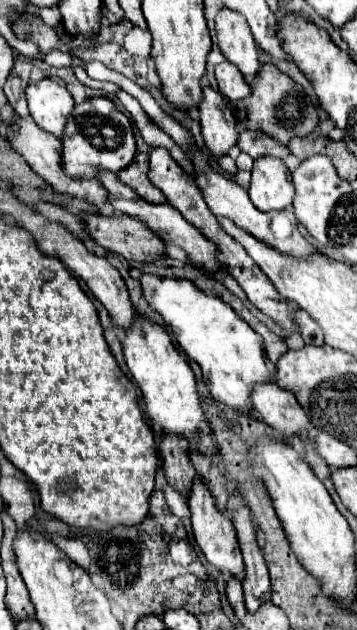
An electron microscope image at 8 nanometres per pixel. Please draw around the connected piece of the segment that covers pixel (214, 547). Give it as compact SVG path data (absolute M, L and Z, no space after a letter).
M198 476L190 488L190 496L188 496L188 506L192 512L192 530L194 530L194 538L198 542L198 546L202 548L204 556L208 562L212 562L218 570L222 570L226 576L236 576L238 580L244 580L244 562L242 562L242 552L238 548L238 540L236 540L236 530L234 524L228 516L224 516L218 508L216 508L216 500L210 494L210 490L206 488L204 480Z

